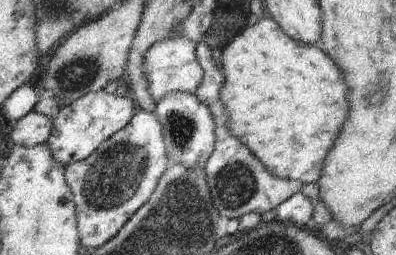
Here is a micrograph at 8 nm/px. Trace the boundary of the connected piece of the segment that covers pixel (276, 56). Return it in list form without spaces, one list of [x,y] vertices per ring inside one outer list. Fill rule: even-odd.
[[[263,17],[256,24],[252,26],[244,26],[244,28],[231,39],[224,48],[221,49],[221,61],[223,73],[225,76],[223,85],[220,87],[219,97],[224,105],[225,114],[227,115],[226,128],[228,132],[240,139],[251,151],[258,160],[268,169],[268,172],[273,177],[279,179],[288,179],[291,181],[301,182],[308,184],[309,182],[315,183],[321,175],[321,170],[324,166],[325,156],[344,122],[344,118],[348,116],[348,100],[346,100],[346,86],[342,80],[340,70],[334,66],[334,62],[324,54],[320,45],[308,46],[305,44],[297,43],[293,38],[290,38],[281,28],[280,25],[271,17]]]

